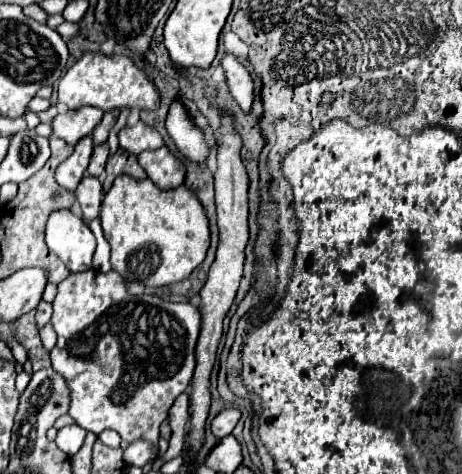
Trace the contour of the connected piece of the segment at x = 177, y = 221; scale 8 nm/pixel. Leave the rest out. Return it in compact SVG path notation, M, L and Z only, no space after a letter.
M120 176L114 180L110 192L102 202L100 218L102 218L104 238L112 248L110 252L112 270L116 270L126 282L142 282L144 286L150 288L168 286L188 278L190 272L204 260L210 244L208 218L204 214L204 208L198 202L196 194L184 186L172 190L160 190L150 178L134 180L130 176Z

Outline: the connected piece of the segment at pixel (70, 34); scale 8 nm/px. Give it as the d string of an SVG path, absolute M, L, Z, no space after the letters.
M64 22L64 24L60 24L56 30L60 32L60 36L62 36L64 40L70 40L70 38L74 38L74 36L80 34L80 26L78 26L78 24L72 24L72 22Z

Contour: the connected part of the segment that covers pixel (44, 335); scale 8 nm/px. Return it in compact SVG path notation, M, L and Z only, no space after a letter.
M50 324L40 330L40 338L42 338L42 344L44 344L44 348L46 348L48 352L52 350L52 346L56 346L56 332L52 330Z

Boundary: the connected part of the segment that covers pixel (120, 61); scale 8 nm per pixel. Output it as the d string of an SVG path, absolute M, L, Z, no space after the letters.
M84 52L82 58L60 80L58 102L68 106L70 110L82 106L96 106L104 112L122 108L156 110L160 104L160 96L154 84L138 66L134 66L134 62L128 56L104 56L98 52Z

